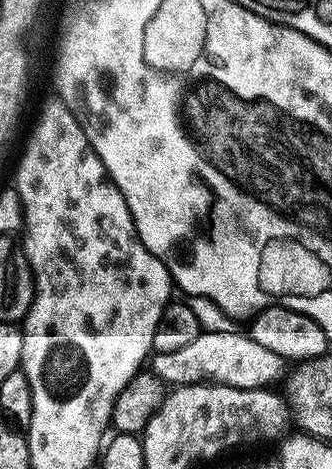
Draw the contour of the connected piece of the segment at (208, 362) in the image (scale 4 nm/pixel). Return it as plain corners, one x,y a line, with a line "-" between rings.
227,327
219,333
200,332
193,343
185,343
185,347
154,359
154,372
164,379
179,376
178,380
183,383
199,383
210,379
215,383
231,385
234,389
261,389
270,386
275,383
271,381
284,376
285,370
279,363
289,363
288,358
269,351
269,347
257,347
256,341
249,343
246,332
230,333
230,328

